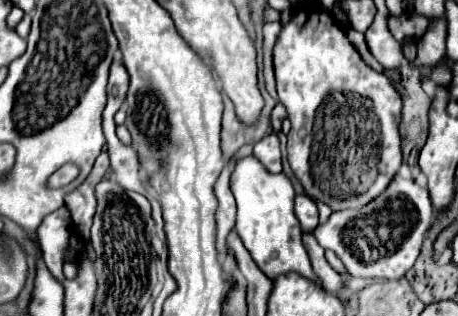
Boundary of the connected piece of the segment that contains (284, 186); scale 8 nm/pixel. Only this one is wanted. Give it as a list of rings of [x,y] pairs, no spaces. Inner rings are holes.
[[[247,156],[235,164],[235,170],[231,174],[231,190],[237,200],[235,232],[237,236],[241,234],[241,242],[249,250],[259,270],[271,280],[287,272],[297,272],[309,282],[321,286],[321,280],[313,272],[309,256],[301,244],[301,224],[293,212],[295,190],[289,178],[283,172],[281,174],[267,172],[255,156]],[[299,250],[301,250],[301,256],[299,256]]]

